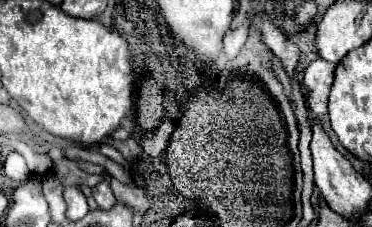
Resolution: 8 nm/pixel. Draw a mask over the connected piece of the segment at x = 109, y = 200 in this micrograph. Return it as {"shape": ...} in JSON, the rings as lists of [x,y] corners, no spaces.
{"shape":[[[108,181],[98,183],[98,185],[92,189],[92,193],[94,193],[94,199],[96,199],[96,203],[98,203],[100,209],[112,209],[112,207],[116,205],[116,197],[112,195]]]}

